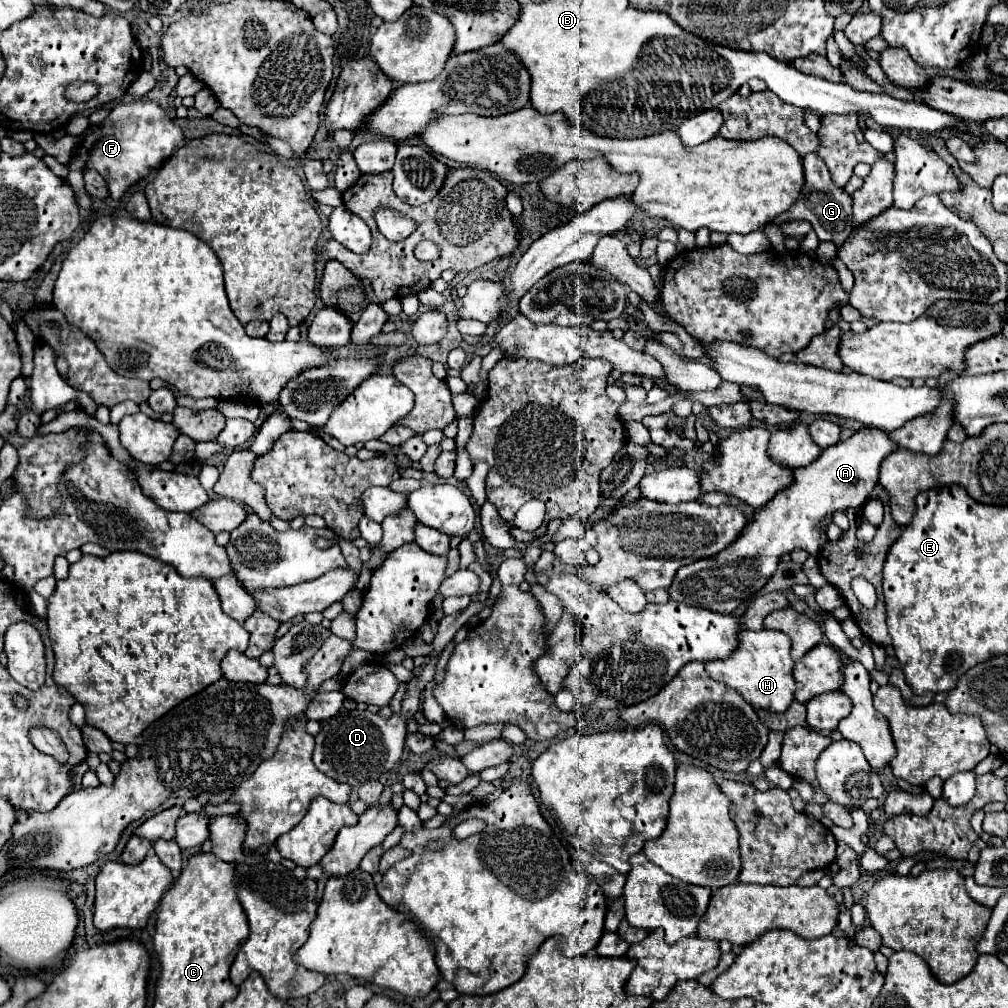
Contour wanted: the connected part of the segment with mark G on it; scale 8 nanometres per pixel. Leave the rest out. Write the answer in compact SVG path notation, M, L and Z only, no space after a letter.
M816 153L804 157L802 163L804 163L804 187L800 191L800 197L796 199L796 203L790 209L786 209L784 213L774 217L772 223L782 225L786 221L804 219L804 221L812 223L820 241L832 241L832 243L844 241L852 233L852 227L854 227L854 223L852 223L852 197L844 189L832 185L828 167L820 161L820 157Z

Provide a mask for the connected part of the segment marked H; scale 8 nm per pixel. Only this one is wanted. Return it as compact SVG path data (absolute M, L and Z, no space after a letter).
M744 629L740 633L740 645L736 653L732 653L732 657L728 659L706 661L704 663L706 673L712 679L722 681L728 687L736 689L756 709L784 713L794 701L794 691L796 691L796 681L792 677L794 661L790 657L790 647L792 647L792 641L784 633L776 633L768 629L762 629L762 631Z

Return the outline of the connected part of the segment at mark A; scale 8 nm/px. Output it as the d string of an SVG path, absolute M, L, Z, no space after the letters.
M864 427L850 439L824 449L810 465L794 469L792 485L776 493L768 505L754 511L738 541L716 553L716 557L706 557L704 561L678 569L674 583L668 589L670 599L716 613L732 613L740 603L750 599L768 583L784 553L804 549L816 557L828 543L824 519L836 511L862 507L878 483L878 467L882 459L894 449L896 445L892 445L888 433Z

